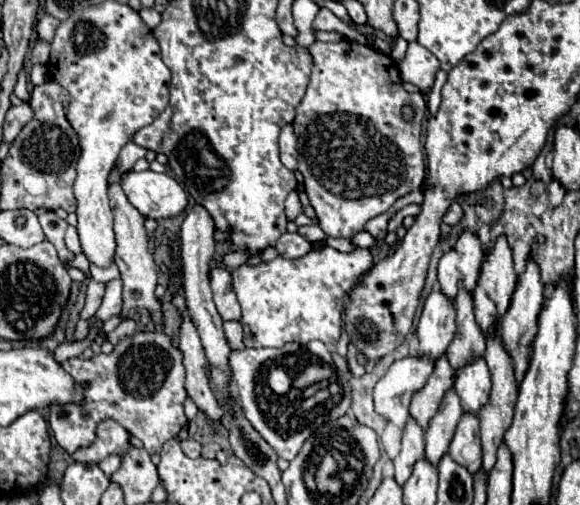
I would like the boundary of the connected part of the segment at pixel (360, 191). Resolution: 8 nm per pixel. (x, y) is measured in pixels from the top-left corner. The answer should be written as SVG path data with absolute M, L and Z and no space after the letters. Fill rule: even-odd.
M343 39L341 43L313 43L309 51L313 55L311 81L293 121L299 151L299 171L303 173L305 193L315 209L319 227L331 237L351 237L363 231L369 219L389 211L399 197L423 187L425 161L419 135L427 105L421 93L407 93L403 89L397 63L373 47ZM407 105L415 111L413 121L403 119L401 109Z

